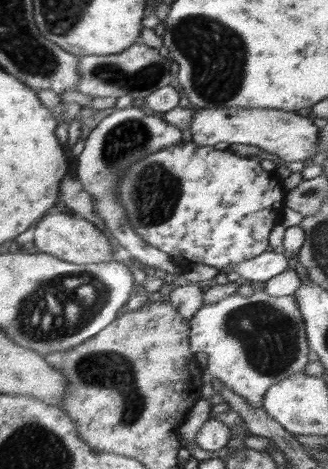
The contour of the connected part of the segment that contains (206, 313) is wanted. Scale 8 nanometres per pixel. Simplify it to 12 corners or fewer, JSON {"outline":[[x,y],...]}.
{"outline":[[294,295],[202,304],[190,352],[252,408],[309,362]]}

